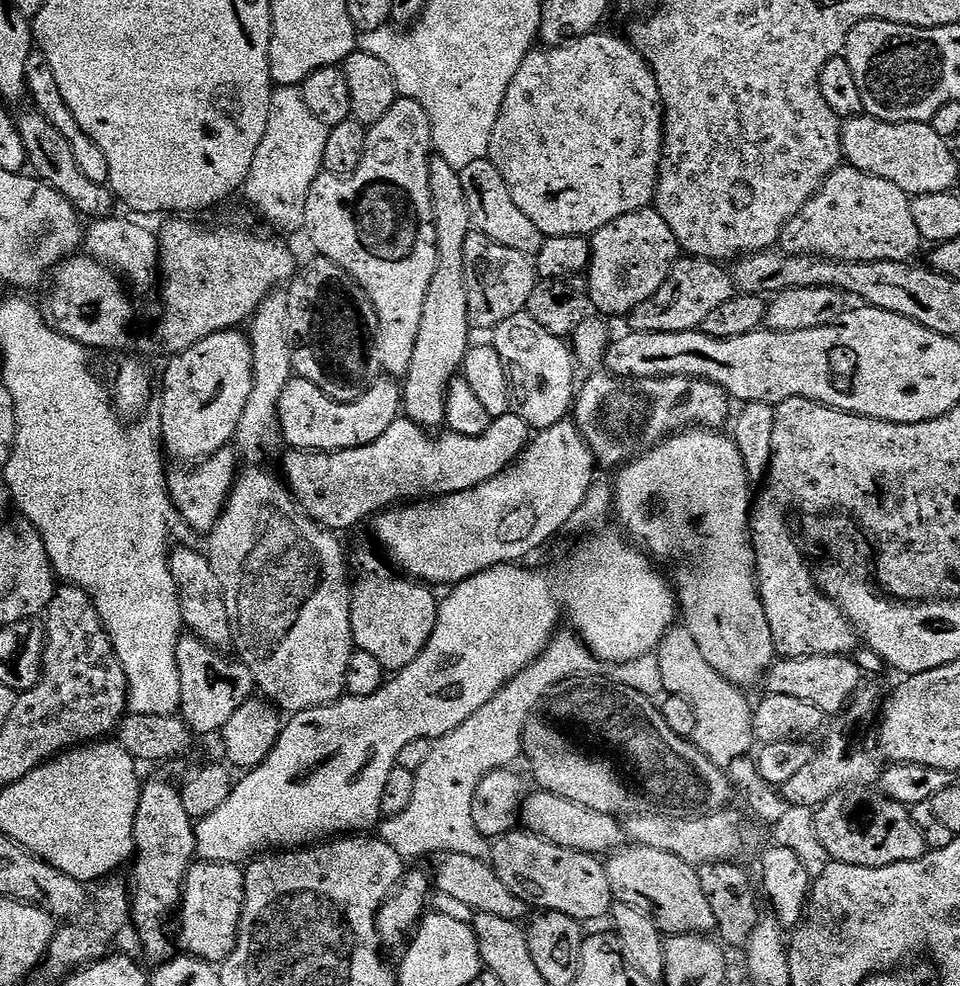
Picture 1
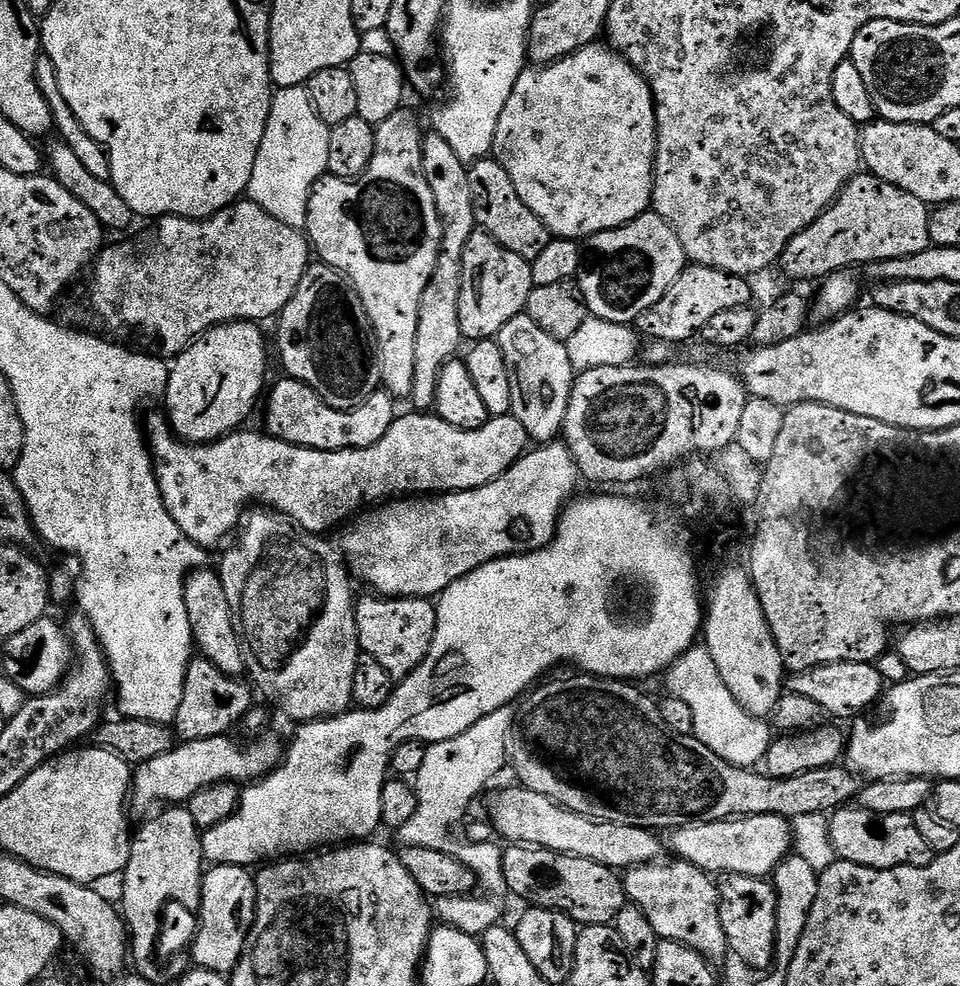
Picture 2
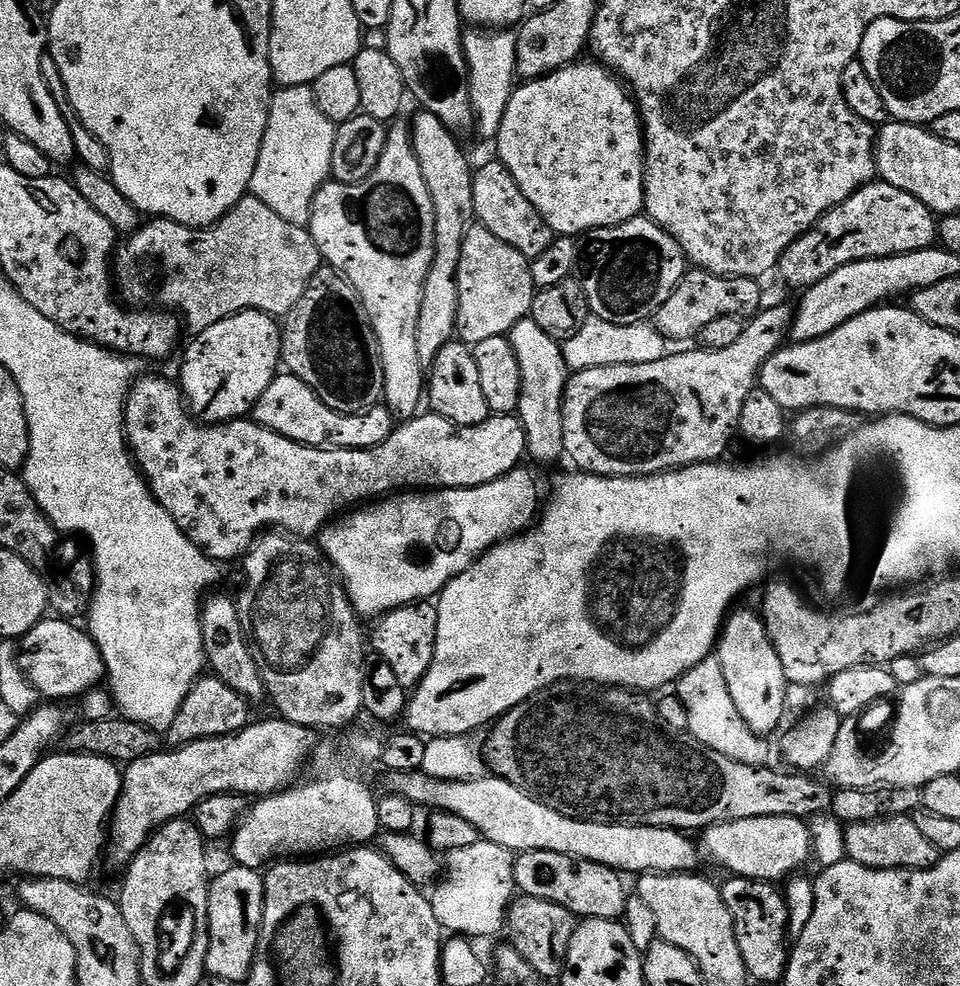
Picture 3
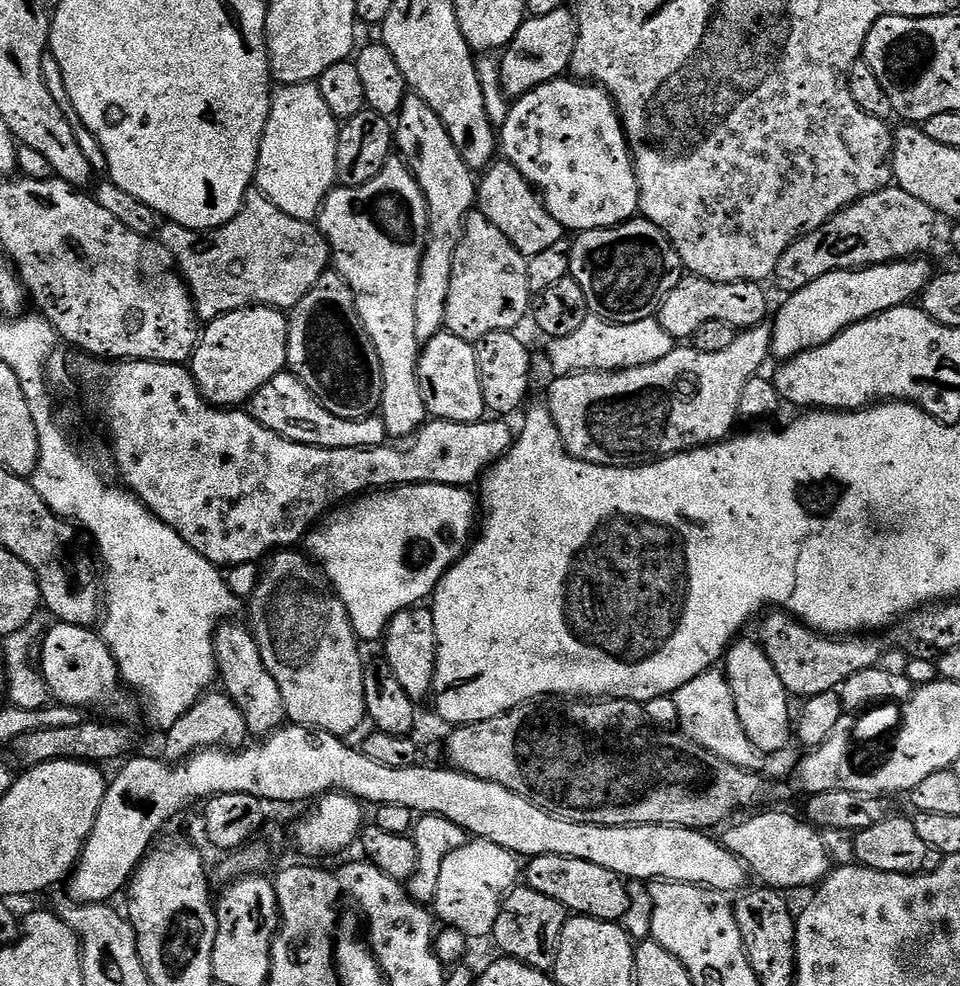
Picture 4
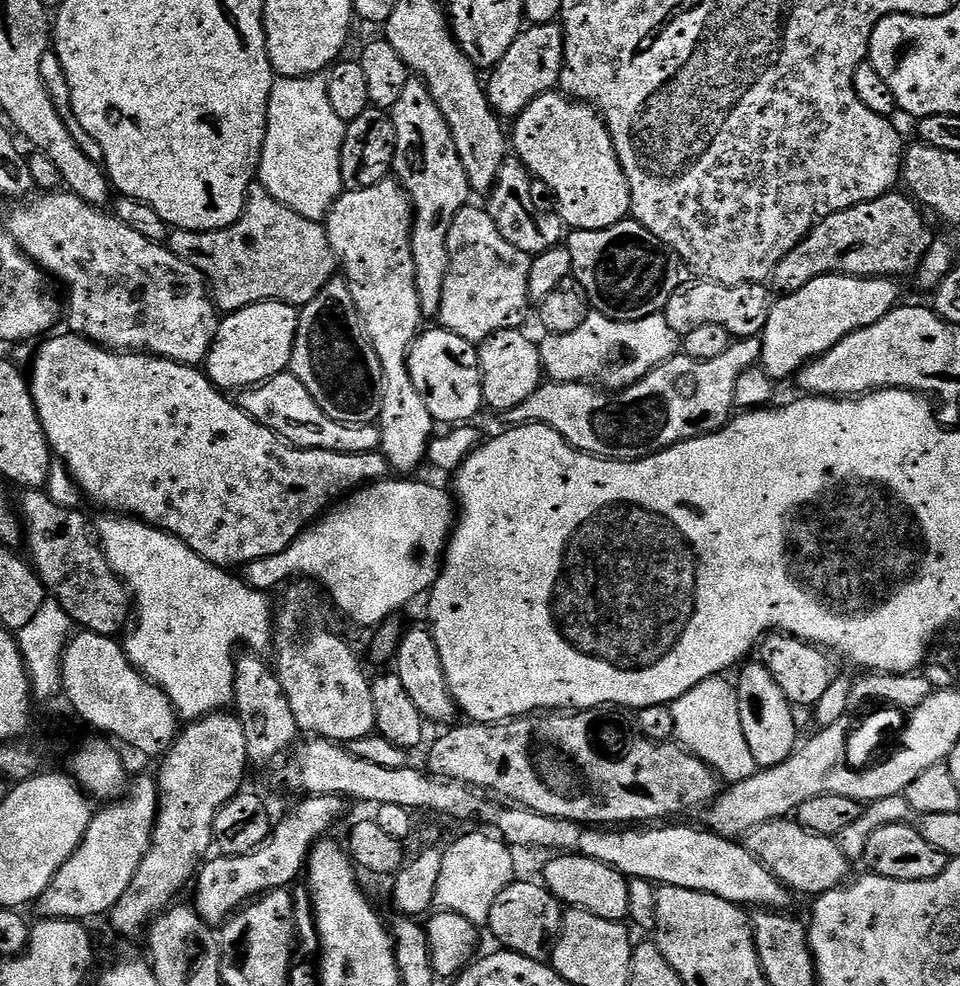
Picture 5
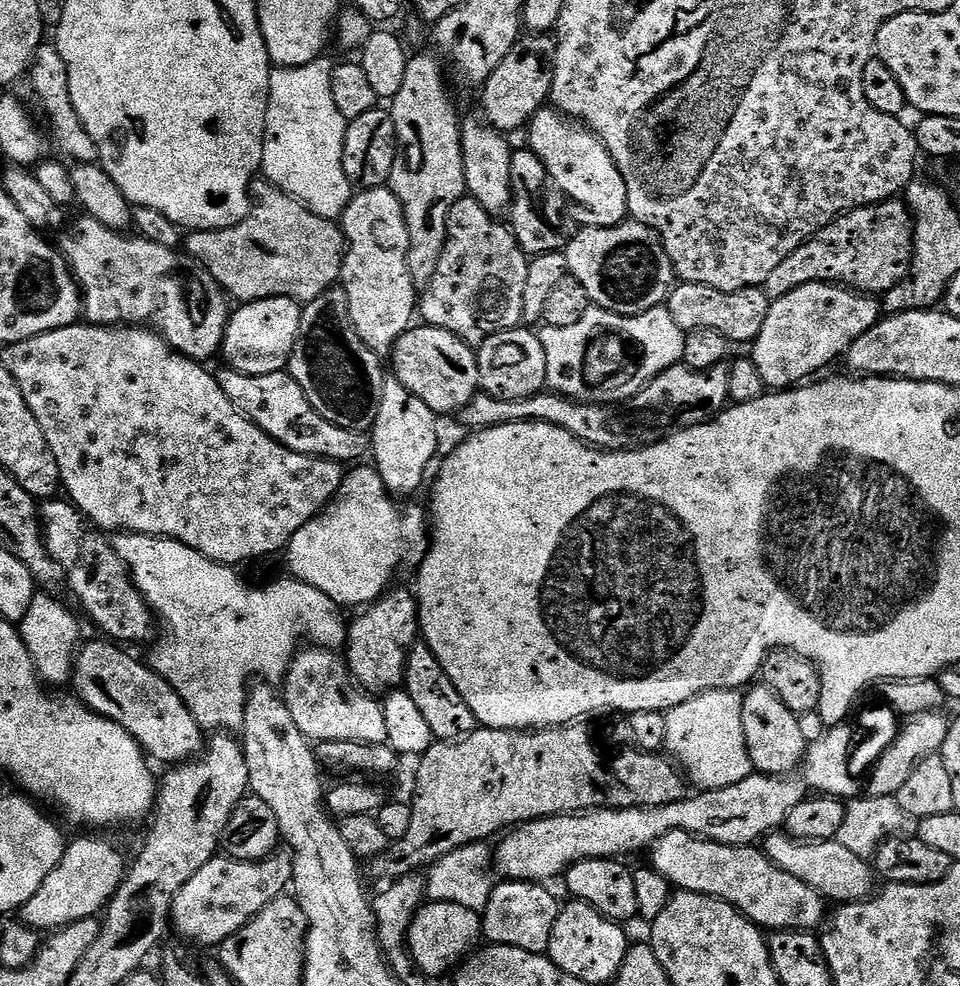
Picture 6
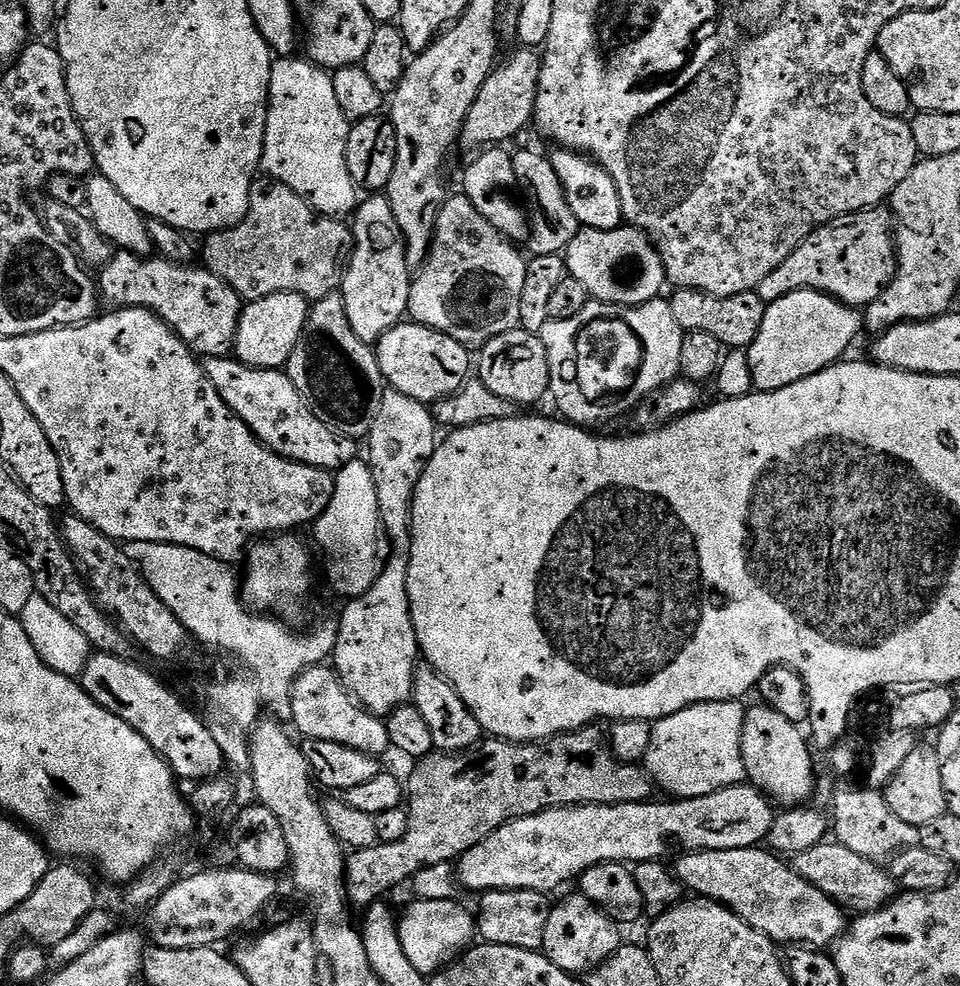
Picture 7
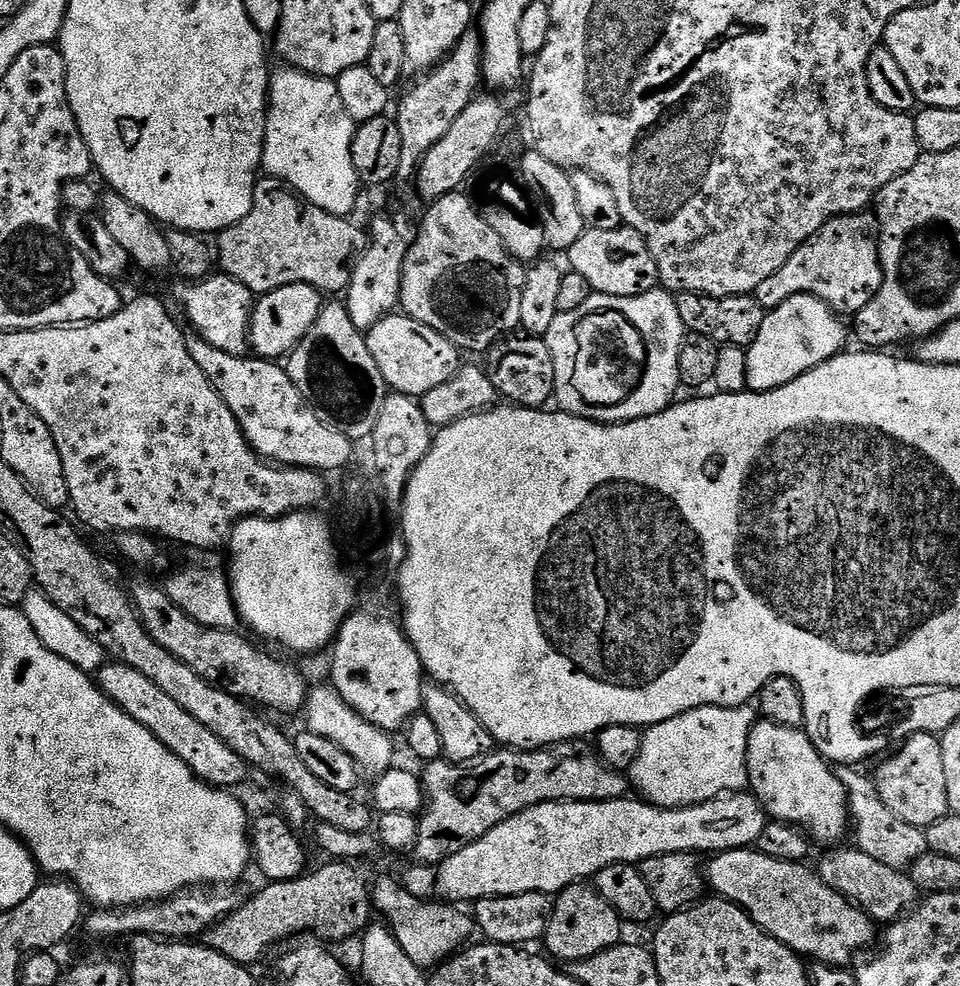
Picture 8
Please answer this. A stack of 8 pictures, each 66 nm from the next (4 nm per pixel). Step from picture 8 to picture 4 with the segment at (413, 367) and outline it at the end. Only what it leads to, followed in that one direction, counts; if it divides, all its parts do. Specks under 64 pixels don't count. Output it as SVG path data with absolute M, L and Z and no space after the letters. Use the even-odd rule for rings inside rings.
M445 330L423 341L418 362L418 386L422 390L422 402L426 402L429 417L463 424L485 419L478 358L471 340L463 340Z

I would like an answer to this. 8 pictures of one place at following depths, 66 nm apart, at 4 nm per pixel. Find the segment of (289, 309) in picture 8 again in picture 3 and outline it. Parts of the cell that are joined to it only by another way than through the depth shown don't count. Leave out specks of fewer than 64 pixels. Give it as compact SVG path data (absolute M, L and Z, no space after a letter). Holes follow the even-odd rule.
M246 310L226 317L222 322L214 322L184 352L184 361L180 364L178 383L188 406L188 411L202 424L227 424L230 420L247 417L256 407L258 398L266 394L266 386L278 374L282 364L280 354L281 325L264 312Z

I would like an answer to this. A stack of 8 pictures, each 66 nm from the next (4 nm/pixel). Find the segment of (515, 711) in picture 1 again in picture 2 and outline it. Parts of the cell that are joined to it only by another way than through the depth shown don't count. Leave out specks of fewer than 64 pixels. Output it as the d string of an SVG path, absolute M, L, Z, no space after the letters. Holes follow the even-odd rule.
M511 707L494 710L494 714L486 714L470 730L458 734L458 738L450 738L446 742L430 744L426 747L426 758L422 758L422 770L418 770L414 777L414 787L418 798L418 813L424 816L424 828L428 833L422 837L424 847L430 850L442 850L451 852L458 862L462 862L474 873L477 883L486 891L492 894L504 894L507 889L504 876L504 853L500 846L496 846L495 841L473 844L462 842L459 844L454 837L448 836L448 827L456 824L464 816L464 811L472 804L472 799L499 774L504 768L504 763L510 760L510 737L514 732L514 712Z

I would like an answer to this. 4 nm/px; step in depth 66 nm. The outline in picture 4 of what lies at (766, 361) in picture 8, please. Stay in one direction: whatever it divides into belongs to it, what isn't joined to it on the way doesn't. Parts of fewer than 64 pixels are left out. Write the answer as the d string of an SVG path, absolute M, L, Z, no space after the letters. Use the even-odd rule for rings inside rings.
M909 258L907 260L893 260L890 264L871 264L868 268L857 268L842 272L831 272L806 286L802 290L791 293L788 300L780 308L776 320L772 324L772 356L777 361L789 360L791 356L802 354L811 348L829 344L834 337L842 334L850 326L858 322L877 316L880 312L888 312L891 308L902 308L913 303L912 300L923 293L924 288L931 282L934 269L928 258Z

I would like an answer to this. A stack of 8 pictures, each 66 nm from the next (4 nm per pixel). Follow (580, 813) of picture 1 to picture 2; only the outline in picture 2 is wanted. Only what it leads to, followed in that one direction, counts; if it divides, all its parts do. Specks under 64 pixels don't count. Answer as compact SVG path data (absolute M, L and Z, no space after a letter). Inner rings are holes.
M523 786L508 788L496 796L492 804L490 823L512 844L523 844L569 852L578 858L590 858L607 868L627 870L638 864L650 864L661 859L660 840L655 831L625 824L611 824L605 820L592 820L577 812L566 810L542 794L534 794Z

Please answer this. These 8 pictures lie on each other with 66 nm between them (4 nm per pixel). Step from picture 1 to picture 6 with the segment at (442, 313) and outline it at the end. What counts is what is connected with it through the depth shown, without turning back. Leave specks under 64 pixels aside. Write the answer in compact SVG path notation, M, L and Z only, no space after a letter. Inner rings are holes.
M416 56L409 59L406 66L406 79L402 82L402 90L390 102L390 111L394 118L396 131L396 157L394 170L390 170L387 187L402 202L402 210L406 218L406 234L410 234L408 247L408 269L410 278L417 289L427 288L430 278L434 278L434 270L438 270L438 258L442 258L442 250L446 246L446 222L454 202L458 202L467 193L466 174L462 162L462 142L460 130L461 117L456 117L456 108L452 105L452 96L448 93L448 84L444 81L444 68L436 56Z

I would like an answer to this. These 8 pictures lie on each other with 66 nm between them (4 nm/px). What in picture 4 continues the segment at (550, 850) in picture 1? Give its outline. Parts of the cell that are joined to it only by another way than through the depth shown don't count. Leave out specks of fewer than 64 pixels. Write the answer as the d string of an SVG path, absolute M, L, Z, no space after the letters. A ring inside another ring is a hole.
M533 856L527 864L527 887L538 890L538 894L546 894L546 898L554 898L554 902L561 904L569 913L599 920L623 921L630 906L628 884L614 870L569 856Z

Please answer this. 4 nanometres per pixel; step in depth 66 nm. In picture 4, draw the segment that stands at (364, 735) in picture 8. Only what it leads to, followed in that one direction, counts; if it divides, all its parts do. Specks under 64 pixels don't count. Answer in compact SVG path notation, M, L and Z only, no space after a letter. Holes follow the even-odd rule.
M300 550L277 551L263 565L260 580L246 604L246 612L248 608L252 615L250 631L258 642L258 650L262 654L262 662L266 662L266 670L270 670L274 682L278 682L285 717L293 724L303 724L305 728L321 728L335 736L348 738L366 720L366 660L365 657L360 657L362 644L352 628L346 606L342 606L342 602L332 591L332 583L324 577L319 564L303 551L296 551Z

